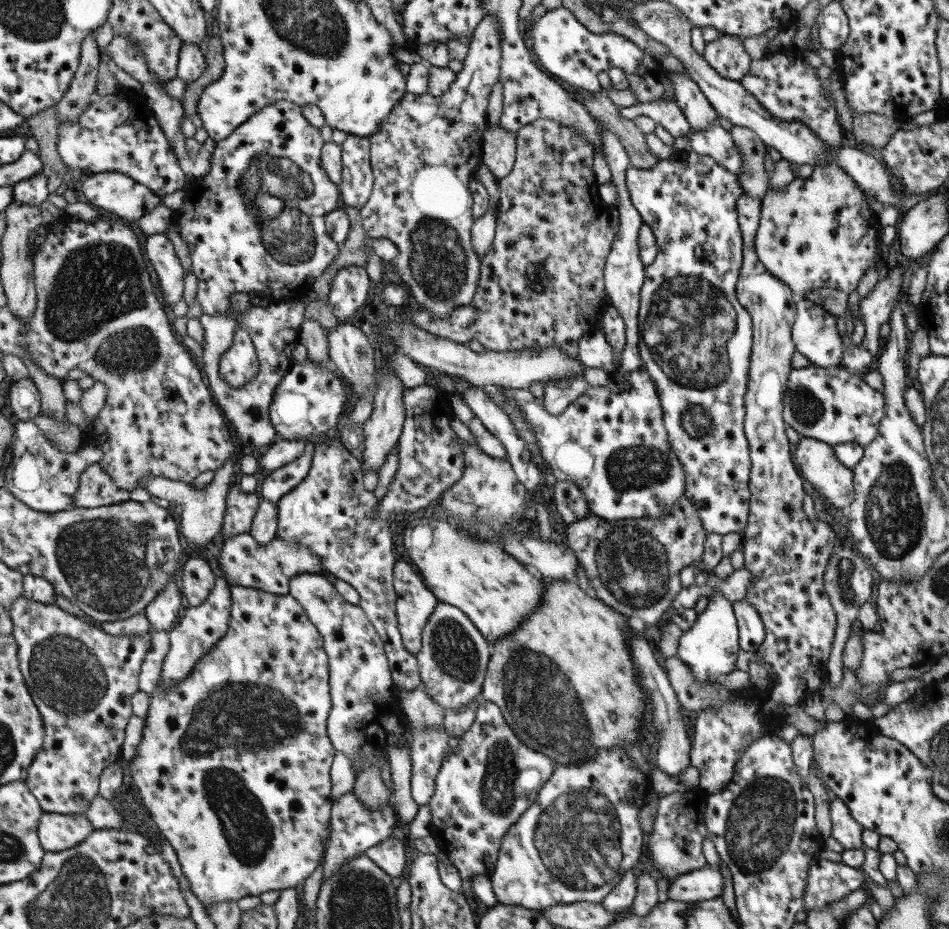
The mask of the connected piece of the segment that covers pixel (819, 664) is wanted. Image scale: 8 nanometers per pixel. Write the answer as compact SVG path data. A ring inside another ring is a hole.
M742 193L736 200L736 215L742 236L742 264L738 271L735 295L737 303L749 313L752 323L752 344L745 396L743 396L745 414L742 426L750 458L748 476L750 495L746 527L741 533L743 535L743 567L752 574L754 580L743 599L756 608L764 626L763 642L755 651L763 658L763 662L771 665L774 674L771 684L765 690L769 691L769 700L779 700L779 702L757 704L759 710L767 714L775 708L782 710L784 706L802 704L803 700L816 695L818 688L825 682L825 665L831 652L836 618L828 594L825 592L822 576L838 538L827 523L812 522L801 510L801 501L807 494L806 486L791 462L788 440L784 433L786 424L782 419L781 400L788 374L792 370L791 354L795 352L790 331L794 321L797 298L785 284L767 272L757 259L754 238L760 219L760 200Z

